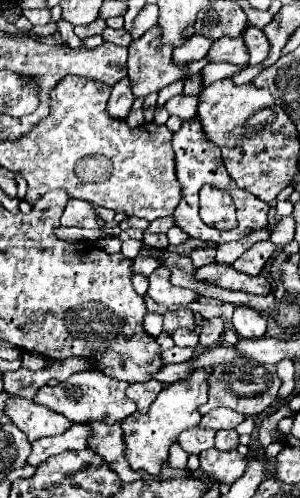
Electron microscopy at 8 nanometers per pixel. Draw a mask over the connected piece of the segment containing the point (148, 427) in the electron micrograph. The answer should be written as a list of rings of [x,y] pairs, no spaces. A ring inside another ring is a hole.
[[[213,365],[209,367],[199,367],[191,373],[191,377],[183,381],[175,381],[167,385],[157,399],[151,403],[147,413],[135,411],[123,421],[125,429],[125,457],[129,459],[129,465],[133,469],[145,469],[149,475],[157,477],[161,471],[161,463],[169,459],[169,447],[173,441],[177,441],[177,435],[189,427],[199,425],[201,413],[197,411],[199,405],[207,403],[207,391],[209,391],[209,375],[213,373]]]

